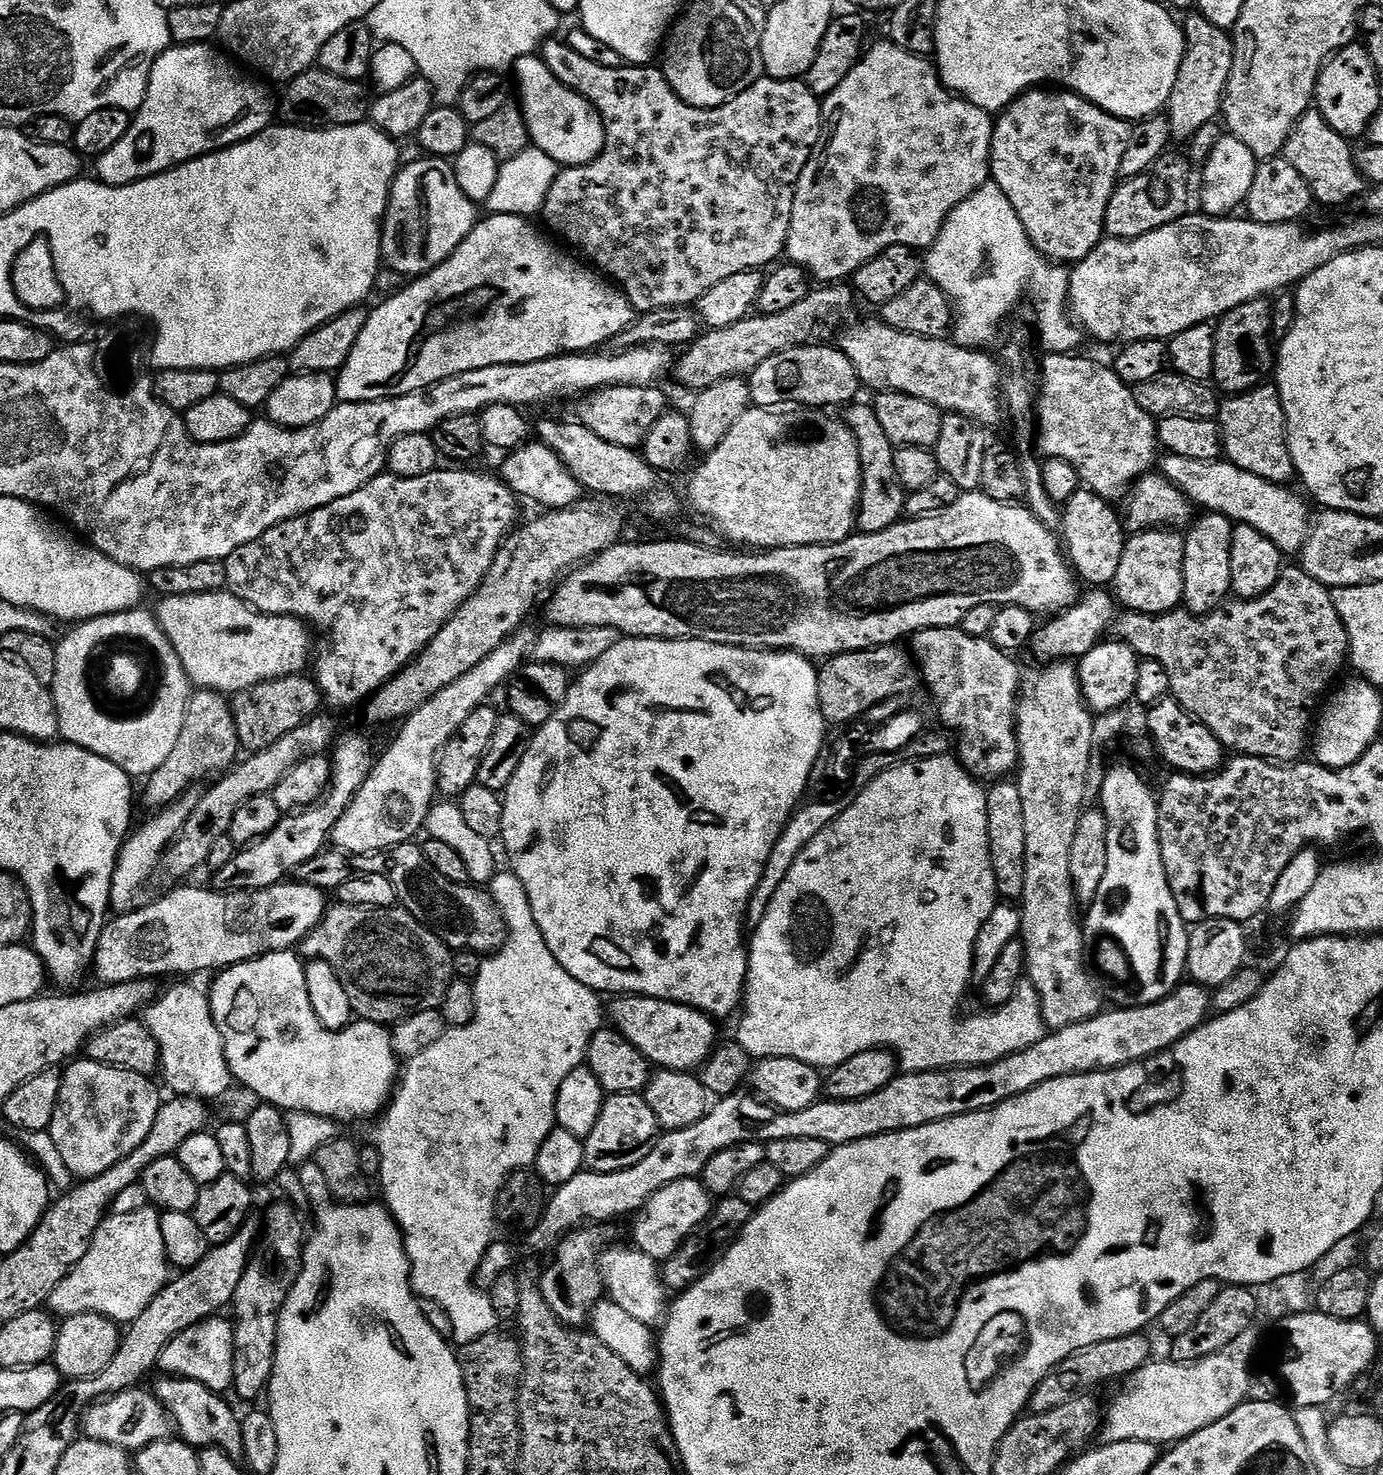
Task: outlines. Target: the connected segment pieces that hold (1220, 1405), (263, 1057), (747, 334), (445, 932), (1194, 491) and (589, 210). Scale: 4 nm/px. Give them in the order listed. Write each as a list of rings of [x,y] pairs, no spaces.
[[[1255,1327],[1246,1329],[1234,1338],[1234,1342],[1230,1342],[1230,1346],[1198,1362],[1180,1364],[1171,1358],[1157,1359],[1137,1370],[1123,1381],[1124,1389],[1103,1413],[1099,1439],[1106,1444],[1137,1440],[1157,1446],[1171,1446],[1226,1418],[1226,1414],[1249,1399],[1256,1331]]]
[[[295,951],[267,952],[266,955],[256,960],[243,960],[240,964],[233,964],[231,968],[223,969],[220,976],[210,987],[210,999],[212,1002],[212,1017],[222,1034],[222,1042],[226,1050],[226,1062],[232,1071],[233,1081],[237,1085],[245,1084],[257,1097],[257,1101],[265,1104],[273,1104],[275,1108],[290,1112],[309,1112],[325,1116],[328,1120],[343,1122],[343,1120],[368,1120],[379,1117],[386,1105],[391,1101],[393,1091],[398,1083],[398,1057],[392,1045],[392,1033],[385,1025],[375,1024],[369,1020],[353,1019],[348,1027],[340,1032],[330,1030],[318,1022],[318,1014],[314,1014],[314,1006],[310,1006],[310,994],[306,990],[305,961]]]
[[[836,282],[831,286],[817,287],[809,292],[805,300],[798,302],[798,306],[782,310],[782,314],[749,314],[746,319],[730,326],[705,331],[679,353],[681,356],[678,356],[674,364],[674,377],[682,387],[692,388],[693,393],[735,376],[747,377],[758,366],[762,366],[766,358],[774,358],[774,354],[813,343],[823,328],[828,327],[851,306],[852,296],[854,300],[853,289],[847,283]]]
[[[416,842],[361,856],[347,856],[339,850],[325,850],[310,858],[310,862],[302,862],[294,876],[301,884],[334,890],[354,874],[382,874],[382,878],[390,878],[399,907],[412,912],[414,918],[432,929],[441,943],[453,950],[491,954],[500,951],[506,942],[508,927],[502,918],[502,910],[498,910],[491,895],[471,883],[450,882],[450,878],[438,874],[438,870],[430,866],[423,847]]]
[[[1168,454],[1162,460],[1162,475],[1171,484],[1178,486],[1182,494],[1189,496],[1197,509],[1217,512],[1236,524],[1254,526],[1254,530],[1266,534],[1266,538],[1270,538],[1270,542],[1274,542],[1274,546],[1278,546],[1280,552],[1299,553],[1304,543],[1308,541],[1309,501],[1299,491],[1291,492],[1293,490],[1291,487],[1266,482],[1266,478],[1258,478],[1258,474],[1250,474],[1250,470],[1242,470],[1229,464],[1224,458],[1195,460]]]
[[[560,38],[544,41],[542,59],[565,86],[594,105],[601,118],[604,119],[605,138],[604,148],[600,151],[598,158],[594,158],[589,164],[580,164],[577,168],[565,167],[563,170],[557,171],[554,186],[550,188],[550,194],[544,203],[542,219],[562,239],[569,240],[577,248],[575,251],[581,257],[589,256],[589,258],[584,258],[591,261],[609,281],[619,285],[637,313],[643,314],[663,308],[686,308],[695,305],[725,278],[730,278],[739,272],[767,269],[785,255],[790,234],[790,222],[794,214],[796,183],[798,178],[802,178],[802,170],[806,170],[806,162],[810,162],[810,154],[814,150],[814,146],[818,146],[820,128],[824,125],[821,97],[814,95],[803,79],[761,78],[758,82],[754,82],[754,86],[750,86],[750,90],[738,94],[728,104],[717,108],[695,108],[682,98],[678,98],[678,94],[672,89],[668,79],[664,77],[663,71],[656,66],[625,66],[623,68],[598,66],[598,62],[590,62],[583,54],[570,50],[570,46]]]

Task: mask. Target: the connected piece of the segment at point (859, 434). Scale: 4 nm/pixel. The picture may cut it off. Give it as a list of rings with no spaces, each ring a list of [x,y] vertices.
[[[856,402],[847,409],[846,423],[855,434],[860,455],[860,506],[856,514],[856,528],[860,532],[881,532],[890,526],[901,523],[904,516],[906,493],[902,482],[898,482],[898,470],[894,470],[896,448],[886,438],[882,425],[878,423],[878,414],[871,403]]]

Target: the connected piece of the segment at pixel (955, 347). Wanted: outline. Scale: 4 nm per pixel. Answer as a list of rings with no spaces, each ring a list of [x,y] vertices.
[[[876,318],[866,321],[865,324],[850,325],[841,334],[838,347],[850,358],[861,385],[865,389],[872,388],[873,393],[910,394],[938,406],[945,414],[970,416],[973,422],[981,426],[998,423],[1000,416],[1002,420],[1002,364],[997,357],[995,360],[994,357],[987,356],[987,351],[964,348],[948,338],[902,334],[902,330],[894,330]]]

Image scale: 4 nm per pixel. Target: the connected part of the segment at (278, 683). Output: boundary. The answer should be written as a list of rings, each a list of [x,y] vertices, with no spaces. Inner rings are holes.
[[[297,674],[250,686],[235,693],[230,703],[240,747],[245,753],[251,754],[266,750],[266,746],[274,746],[278,738],[290,734],[290,730],[298,730],[298,726],[317,715],[322,708],[322,693],[311,675]]]

